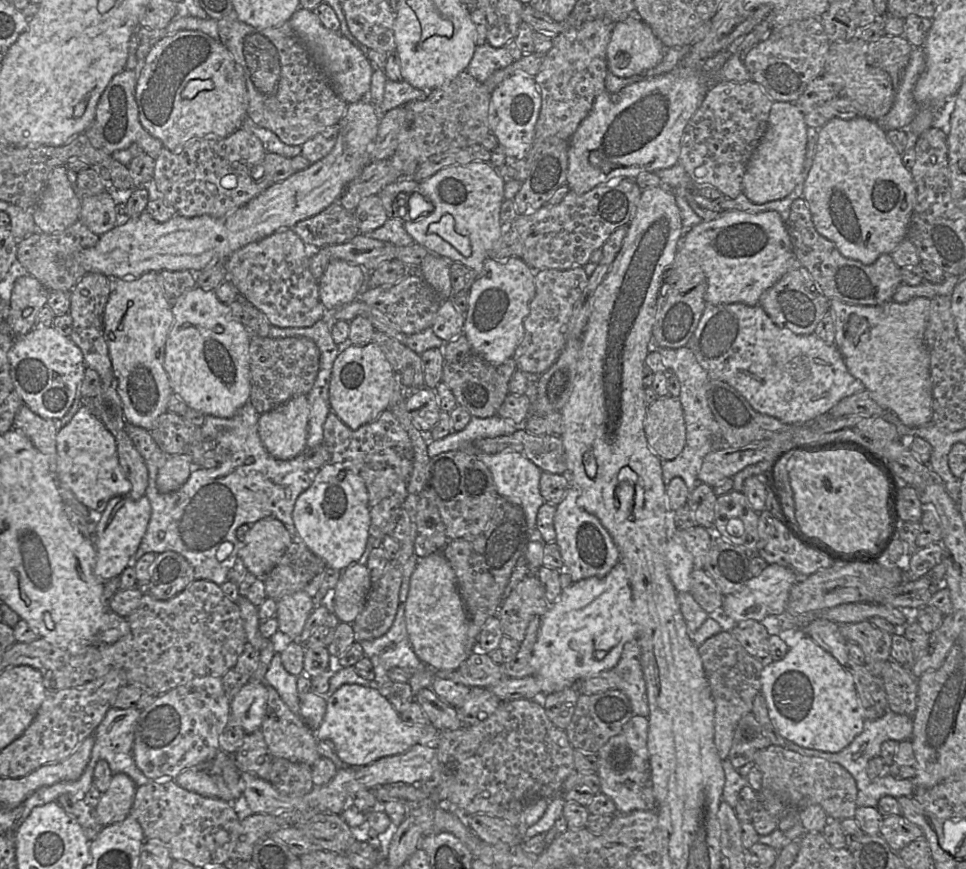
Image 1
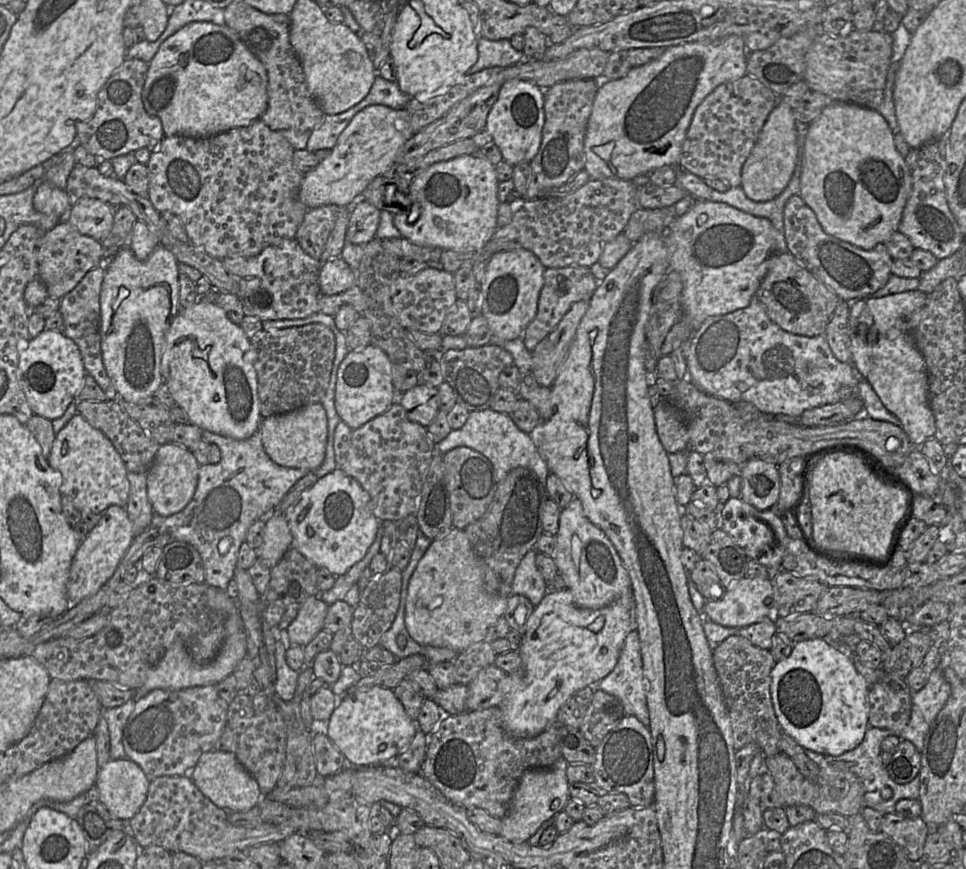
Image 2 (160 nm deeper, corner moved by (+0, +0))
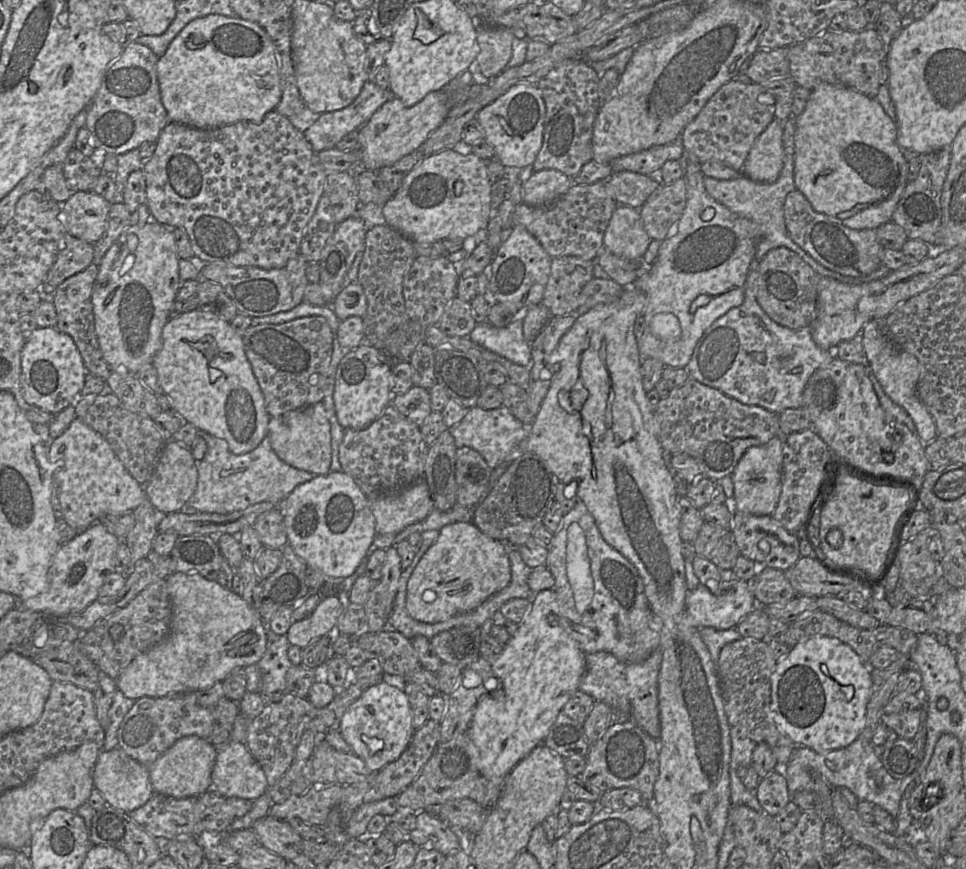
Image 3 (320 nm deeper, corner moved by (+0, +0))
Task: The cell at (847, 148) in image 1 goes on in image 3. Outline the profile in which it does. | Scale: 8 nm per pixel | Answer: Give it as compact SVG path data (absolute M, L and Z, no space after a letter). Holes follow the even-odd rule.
M822 82L811 92L803 112L793 117L794 184L809 201L812 209L839 220L854 229L876 229L891 221L892 214L908 183L908 163L896 142L896 123L873 97L854 89Z

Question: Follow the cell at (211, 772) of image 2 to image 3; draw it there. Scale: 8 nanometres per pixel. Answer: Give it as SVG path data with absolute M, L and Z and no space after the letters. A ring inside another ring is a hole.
M229 740L217 750L210 790L224 798L249 800L267 793L266 775L245 744Z

